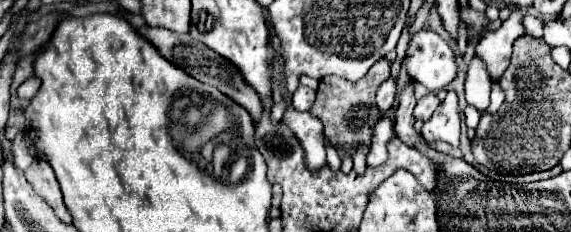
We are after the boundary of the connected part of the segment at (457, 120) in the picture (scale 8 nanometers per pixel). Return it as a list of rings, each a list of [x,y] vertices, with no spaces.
[[[451,90],[435,110],[431,120],[423,124],[421,136],[427,144],[447,142],[453,148],[459,148],[459,124],[461,124],[461,114],[457,108],[457,94]]]

